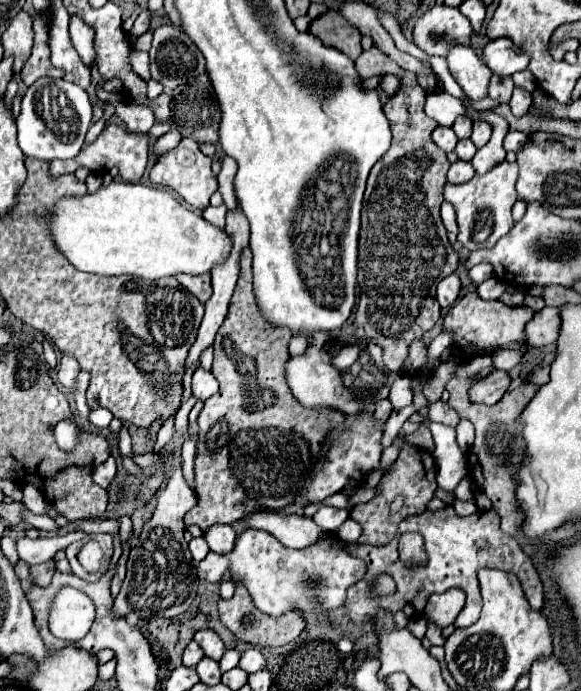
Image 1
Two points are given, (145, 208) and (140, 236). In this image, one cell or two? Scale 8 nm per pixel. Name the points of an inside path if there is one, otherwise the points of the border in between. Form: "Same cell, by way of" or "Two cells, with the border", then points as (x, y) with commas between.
Same cell, by way of (143, 222)

